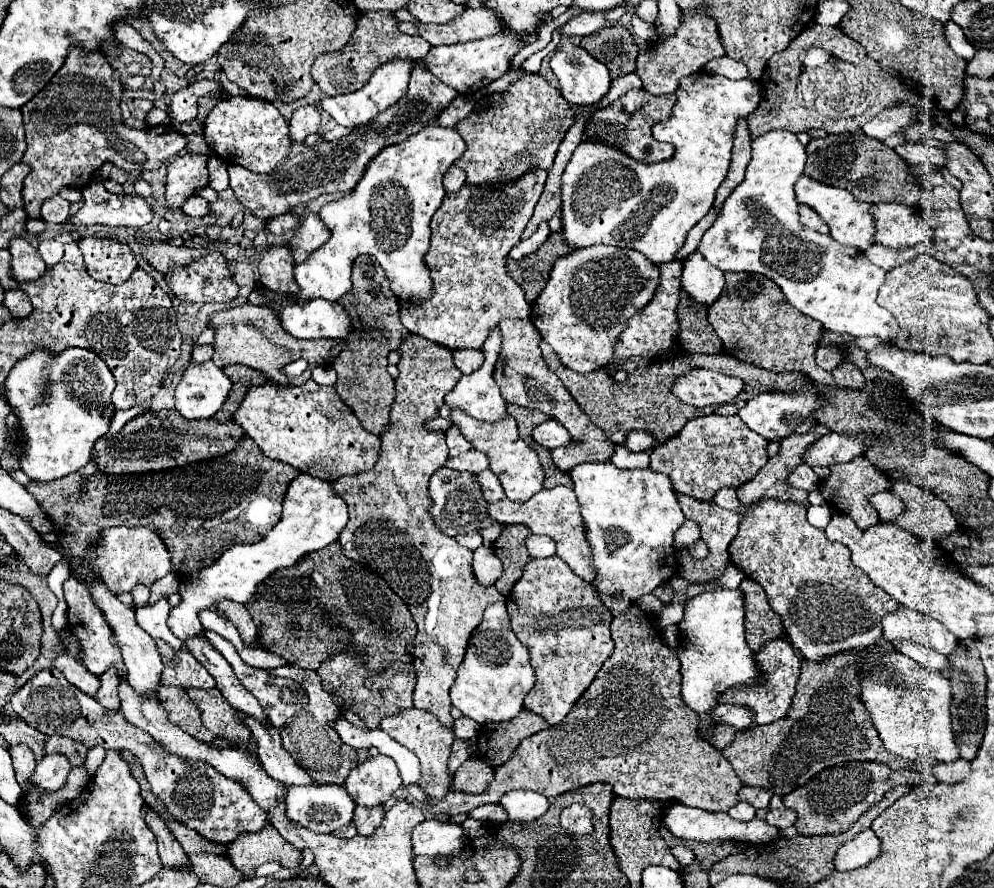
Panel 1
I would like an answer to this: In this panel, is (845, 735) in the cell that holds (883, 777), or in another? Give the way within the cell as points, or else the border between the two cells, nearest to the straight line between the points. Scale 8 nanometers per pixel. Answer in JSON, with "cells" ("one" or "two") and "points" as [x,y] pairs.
{"cells":"two","points":[[790,793],[804,786],[819,772],[850,761],[873,761],[885,764],[891,770],[907,769],[910,771],[920,771]]}

